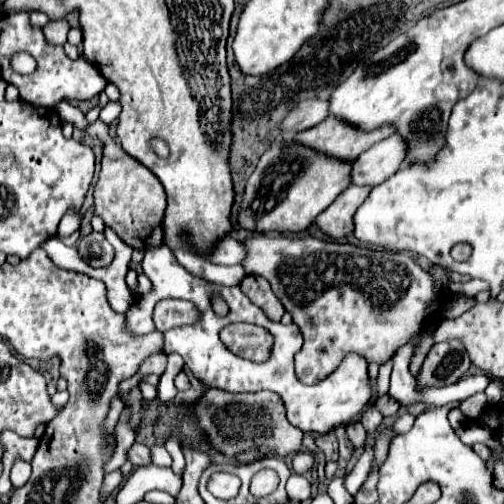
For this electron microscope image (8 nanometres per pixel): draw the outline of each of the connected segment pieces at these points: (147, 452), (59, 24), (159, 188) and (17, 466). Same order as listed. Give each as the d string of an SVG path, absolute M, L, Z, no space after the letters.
M135 443L129 453L127 453L129 461L133 463L133 467L145 467L145 465L151 465L151 449L143 443Z
M57 19L57 21L49 21L43 27L43 33L45 33L47 43L51 43L51 45L63 45L67 41L67 31L69 29L71 27L69 27L67 19Z
M101 119L93 121L86 129L91 137L103 142L103 157L97 185L95 185L95 215L103 219L107 227L111 227L121 241L131 245L133 249L153 249L163 243L161 219L165 211L165 191L163 185L149 173L149 169L127 155L121 145L115 143L109 135L109 125Z
M15 461L9 477L13 481L13 487L21 487L31 477L31 465L27 461Z

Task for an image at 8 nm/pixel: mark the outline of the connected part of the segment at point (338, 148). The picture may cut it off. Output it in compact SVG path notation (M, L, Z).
M329 115L325 121L311 127L309 131L297 133L295 141L301 145L309 145L309 149L315 149L319 153L331 155L339 161L355 161L355 157L359 157L365 149L393 135L393 131L393 127L381 127L377 131L365 133Z

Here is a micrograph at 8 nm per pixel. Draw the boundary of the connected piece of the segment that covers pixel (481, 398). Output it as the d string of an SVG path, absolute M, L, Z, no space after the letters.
M475 393L471 397L467 397L461 405L459 405L461 413L467 417L467 419L477 419L485 409L487 409L487 399L485 399L485 393Z

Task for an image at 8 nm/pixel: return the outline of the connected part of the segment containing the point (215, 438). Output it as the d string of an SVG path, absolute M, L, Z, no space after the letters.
M207 389L193 403L191 419L195 421L203 443L243 465L249 465L265 455L289 457L299 453L303 447L303 433L287 421L285 405L273 391L227 393L219 389Z

